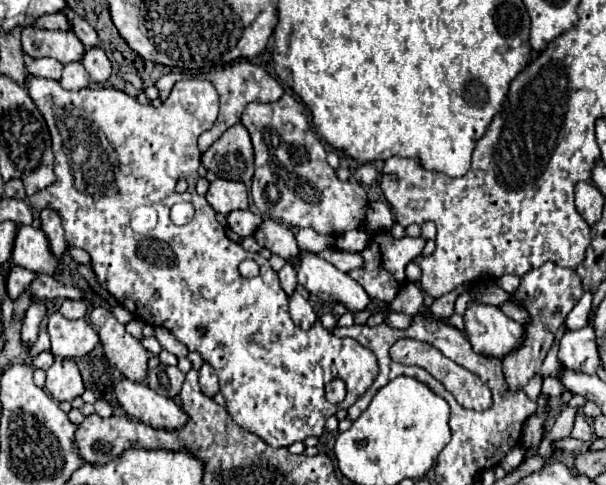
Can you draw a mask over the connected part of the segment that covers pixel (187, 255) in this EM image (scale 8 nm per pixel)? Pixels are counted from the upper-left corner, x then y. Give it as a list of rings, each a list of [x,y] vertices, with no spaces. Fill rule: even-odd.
[[[28,78],[28,94],[32,96],[32,100],[36,102],[36,106],[40,108],[48,128],[50,128],[50,136],[52,136],[52,148],[54,148],[54,172],[56,172],[56,182],[36,194],[32,194],[28,198],[30,206],[34,210],[44,210],[44,208],[52,208],[58,212],[60,220],[62,220],[62,226],[64,226],[64,232],[66,232],[66,242],[68,246],[76,246],[76,248],[84,248],[84,252],[88,252],[90,256],[90,264],[92,264],[92,272],[98,280],[98,284],[108,290],[110,296],[116,298],[118,304],[122,304],[124,308],[128,308],[136,318],[144,320],[146,324],[150,326],[162,326],[166,328],[168,332],[172,332],[190,352],[200,352],[202,358],[216,370],[218,378],[220,378],[220,392],[224,394],[226,398],[226,410],[230,412],[230,416],[236,420],[236,424],[244,430],[250,430],[254,434],[258,434],[262,440],[266,440],[270,446],[274,448],[280,448],[280,446],[290,446],[298,440],[304,440],[308,436],[322,436],[324,432],[324,424],[330,416],[336,414],[336,410],[340,408],[350,408],[370,386],[372,386],[372,380],[378,376],[378,368],[376,368],[376,356],[372,356],[372,352],[368,352],[368,348],[364,348],[362,344],[358,344],[356,340],[352,338],[336,338],[334,334],[330,334],[326,328],[322,328],[320,322],[314,324],[312,330],[304,332],[302,328],[298,328],[290,314],[288,314],[288,298],[286,298],[286,292],[280,288],[280,282],[278,282],[278,274],[270,268],[268,260],[262,258],[260,254],[250,254],[246,252],[240,244],[232,242],[228,236],[226,236],[226,230],[220,226],[220,222],[216,220],[216,212],[212,210],[212,206],[206,202],[204,196],[198,196],[196,194],[196,182],[198,182],[198,168],[200,168],[200,150],[198,150],[198,136],[208,130],[214,122],[216,122],[216,116],[218,116],[218,92],[216,88],[212,88],[212,84],[208,80],[198,80],[198,78],[190,78],[190,80],[180,80],[176,82],[174,90],[170,92],[170,96],[166,98],[166,102],[162,102],[160,108],[154,108],[154,106],[142,106],[136,98],[120,92],[120,90],[104,90],[104,88],[82,88],[78,92],[70,92],[70,90],[64,90],[56,80],[46,80],[46,78]],[[184,178],[188,182],[188,190],[184,194],[178,194],[174,188],[176,188],[176,182]],[[176,202],[192,202],[194,206],[194,218],[186,224],[186,226],[176,226],[172,220],[170,220],[170,208],[172,204]],[[142,204],[148,204],[148,206],[154,206],[154,210],[158,212],[158,226],[140,236],[136,234],[132,228],[130,228],[130,214],[134,212],[134,208],[142,206]],[[246,258],[252,258],[254,262],[258,262],[260,266],[260,274],[256,278],[242,278],[240,272],[238,272],[238,264]],[[332,378],[340,378],[344,380],[346,384],[346,398],[344,402],[340,404],[330,404],[326,398],[324,398],[324,386],[326,382],[330,382]]]

